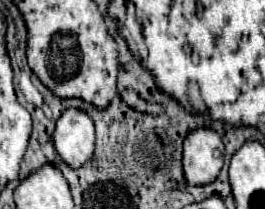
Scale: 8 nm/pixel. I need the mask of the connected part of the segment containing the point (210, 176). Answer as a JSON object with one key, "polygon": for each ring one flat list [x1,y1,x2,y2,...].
{"polygon":[[212,128,192,130,184,138,184,176,188,184,208,184,216,180,222,170,224,142]]}

